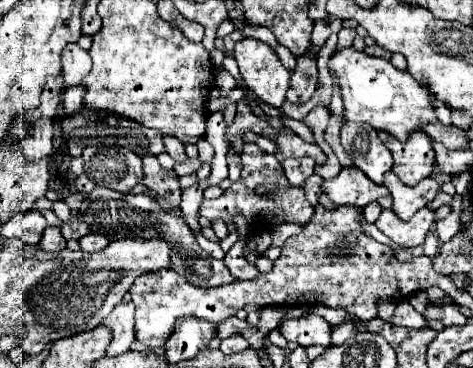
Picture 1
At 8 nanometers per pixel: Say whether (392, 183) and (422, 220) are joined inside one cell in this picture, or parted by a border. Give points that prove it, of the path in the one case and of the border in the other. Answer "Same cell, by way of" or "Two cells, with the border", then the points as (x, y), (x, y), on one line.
Two cells, with the border (391, 209), (399, 219), (410, 221), (417, 211), (427, 206)

